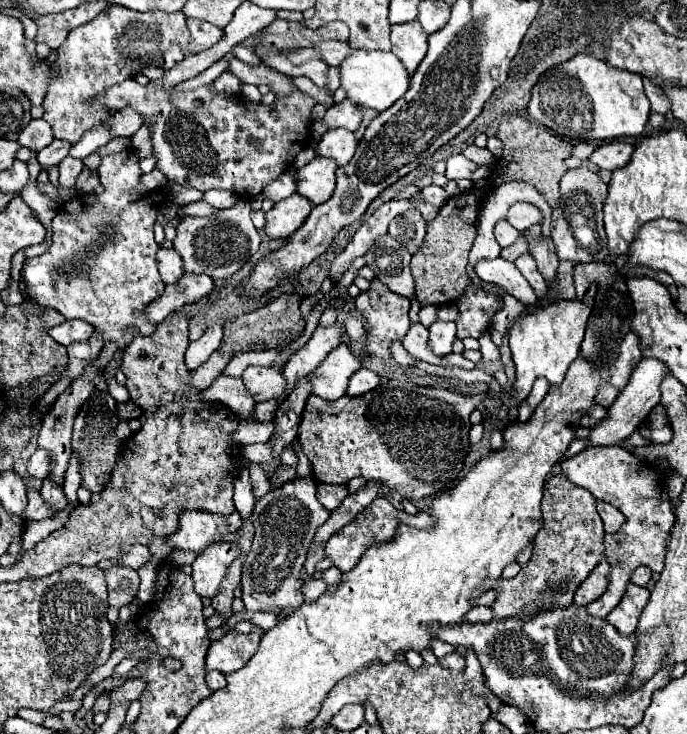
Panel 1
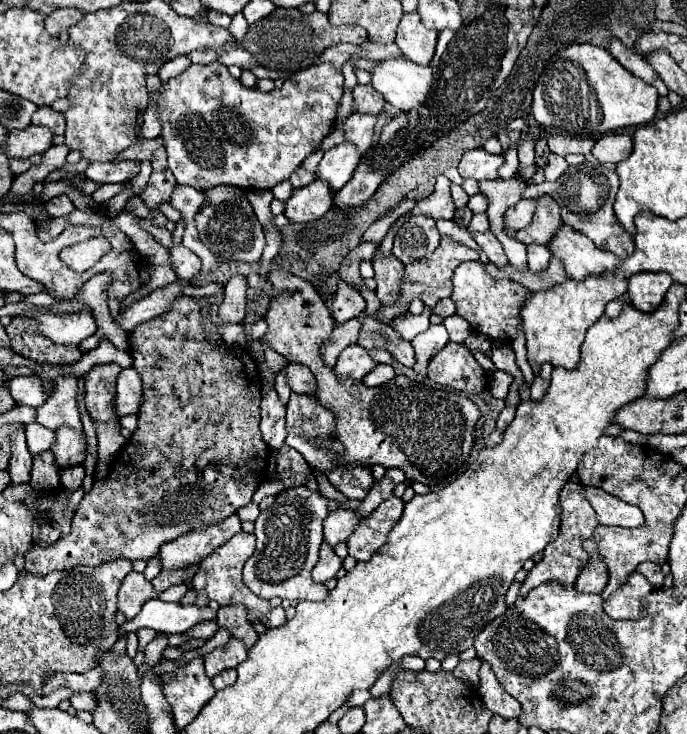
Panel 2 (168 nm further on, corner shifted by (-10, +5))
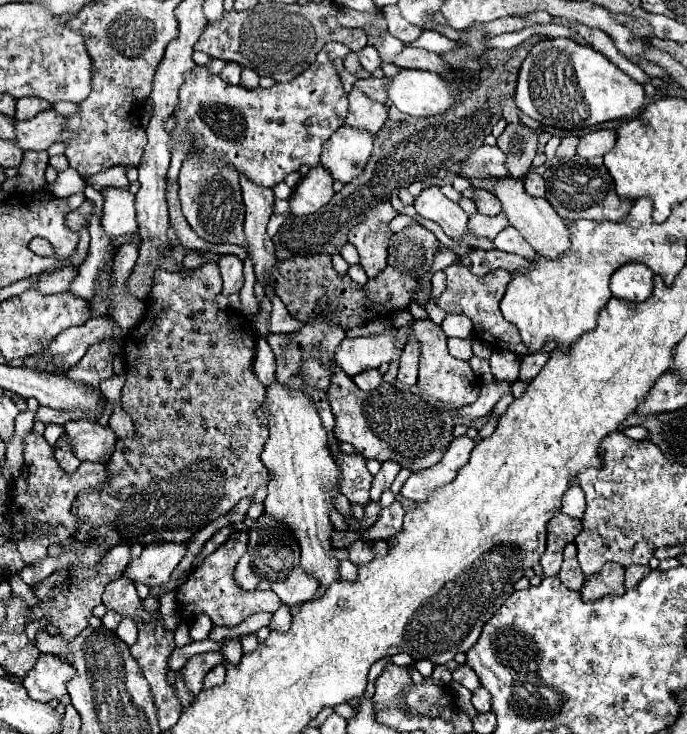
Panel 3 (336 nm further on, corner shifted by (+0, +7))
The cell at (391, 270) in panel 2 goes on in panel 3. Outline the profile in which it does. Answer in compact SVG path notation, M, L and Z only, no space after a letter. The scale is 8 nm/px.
M388 200L380 202L380 206L374 206L366 216L362 216L348 234L348 242L358 248L360 264L368 278L374 278L386 268L386 250L392 236L390 220L396 216L398 212Z

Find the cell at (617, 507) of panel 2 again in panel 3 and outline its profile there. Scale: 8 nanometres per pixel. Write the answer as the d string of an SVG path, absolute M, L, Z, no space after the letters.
M570 486L570 490L564 494L562 498L562 508L560 512L572 516L572 518L582 518L586 510L586 502L584 502L584 492L580 486Z

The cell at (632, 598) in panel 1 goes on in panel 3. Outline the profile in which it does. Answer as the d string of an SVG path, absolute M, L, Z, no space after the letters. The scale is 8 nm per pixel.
M606 562L602 566L602 570L598 570L598 574L588 576L582 590L580 590L584 602L598 600L598 598L608 596L608 594L622 596L624 592L626 592L626 588L624 588L624 568L614 564L614 562Z

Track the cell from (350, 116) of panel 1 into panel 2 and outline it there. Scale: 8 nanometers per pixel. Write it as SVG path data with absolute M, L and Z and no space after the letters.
M358 84L352 90L352 94L354 94L354 112L380 114L382 108L384 108L384 104L386 104L386 100L370 84L366 84L366 86Z

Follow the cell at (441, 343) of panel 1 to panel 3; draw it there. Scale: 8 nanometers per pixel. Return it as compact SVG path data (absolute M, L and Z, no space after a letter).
M448 314L442 322L442 330L448 338L456 336L456 338L468 338L468 340L474 340L474 326L472 322L462 316L462 314Z

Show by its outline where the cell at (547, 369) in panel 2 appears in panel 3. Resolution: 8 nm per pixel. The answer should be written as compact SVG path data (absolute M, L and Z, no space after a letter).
M546 342L544 350L542 352L534 352L534 354L528 354L522 358L522 364L520 364L520 380L524 382L530 382L540 370L542 366L546 364L548 360L548 354L556 348L556 342Z

